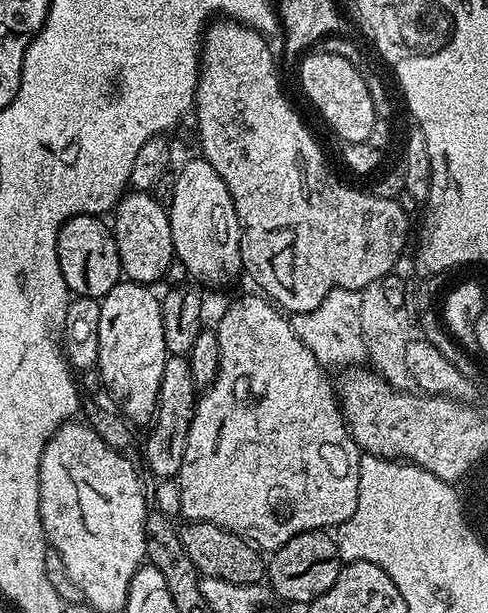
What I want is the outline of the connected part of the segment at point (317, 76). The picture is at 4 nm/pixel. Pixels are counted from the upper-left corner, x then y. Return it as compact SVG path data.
M322 49L304 54L298 63L299 83L303 86L302 94L315 99L315 103L323 107L322 122L335 123L337 136L343 143L348 139L365 138L367 131L371 131L371 122L373 122L372 99L369 98L372 88L368 80L363 80L360 68L345 61L345 57L333 59L332 54Z

